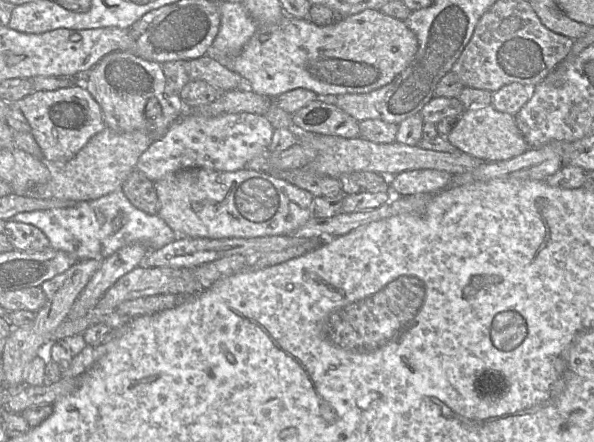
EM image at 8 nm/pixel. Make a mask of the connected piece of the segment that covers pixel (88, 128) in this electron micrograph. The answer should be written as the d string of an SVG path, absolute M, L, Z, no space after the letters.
M83 84L51 91L33 91L16 102L31 126L31 134L49 165L61 165L73 158L97 133L105 129L103 112Z

